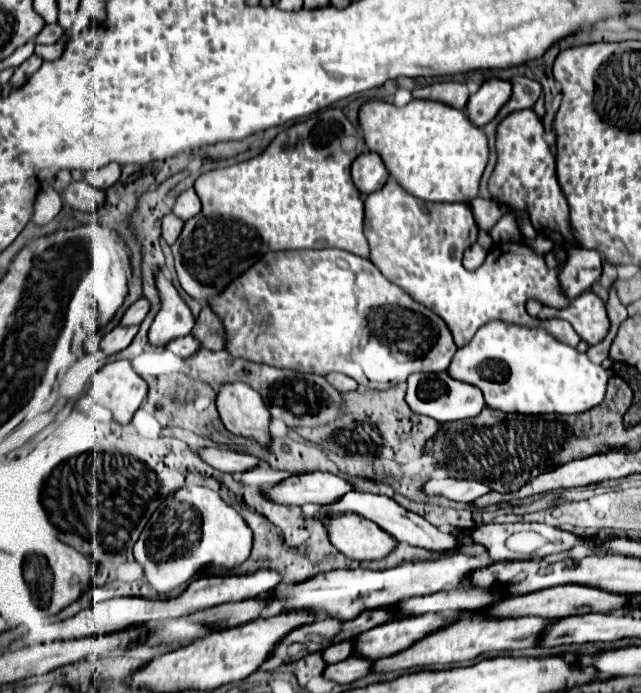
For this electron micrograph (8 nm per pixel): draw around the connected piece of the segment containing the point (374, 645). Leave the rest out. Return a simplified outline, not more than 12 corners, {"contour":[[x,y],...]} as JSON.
{"contour":[[405,616],[355,636],[355,656],[393,656],[457,616]]}

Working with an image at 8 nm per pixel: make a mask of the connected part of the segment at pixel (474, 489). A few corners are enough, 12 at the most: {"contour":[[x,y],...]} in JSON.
{"contour":[[433,478],[423,494],[473,502],[489,492],[477,480]]}

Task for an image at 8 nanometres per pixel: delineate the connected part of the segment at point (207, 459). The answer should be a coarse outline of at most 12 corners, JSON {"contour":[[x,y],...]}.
{"contour":[[197,448],[195,454],[221,472],[239,474],[257,458],[221,448]]}

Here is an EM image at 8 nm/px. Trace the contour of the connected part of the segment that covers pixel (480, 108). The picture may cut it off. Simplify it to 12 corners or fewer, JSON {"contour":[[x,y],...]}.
{"contour":[[487,80],[469,96],[467,116],[485,126],[509,100],[511,84]]}

